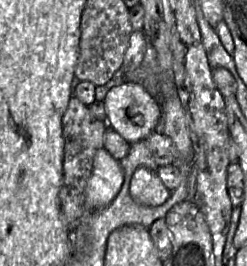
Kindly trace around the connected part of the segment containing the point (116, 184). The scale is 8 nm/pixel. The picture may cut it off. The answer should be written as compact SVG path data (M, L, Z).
M104 148L95 154L93 170L85 188L85 208L97 211L108 206L118 195L124 183L120 161Z

